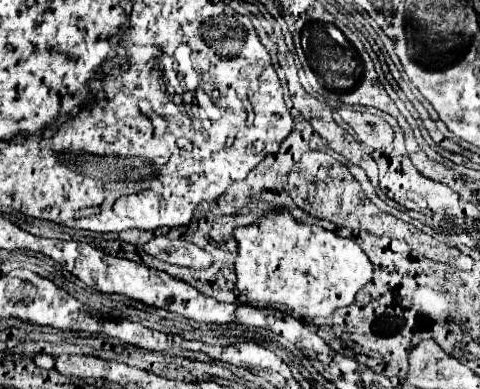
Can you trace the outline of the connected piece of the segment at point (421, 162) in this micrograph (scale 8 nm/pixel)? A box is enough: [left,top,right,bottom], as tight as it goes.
[405,131,451,187]

